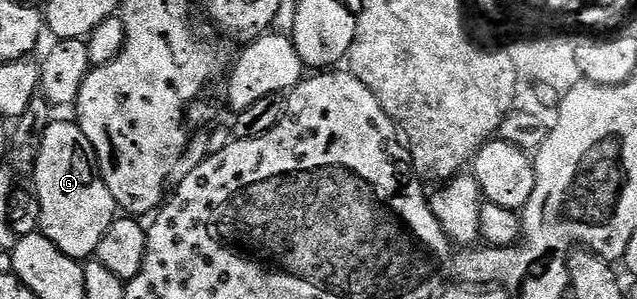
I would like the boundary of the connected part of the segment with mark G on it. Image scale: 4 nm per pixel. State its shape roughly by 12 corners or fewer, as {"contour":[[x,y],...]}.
{"contour":[[52,121],[38,229],[90,259],[117,217],[78,121]]}

